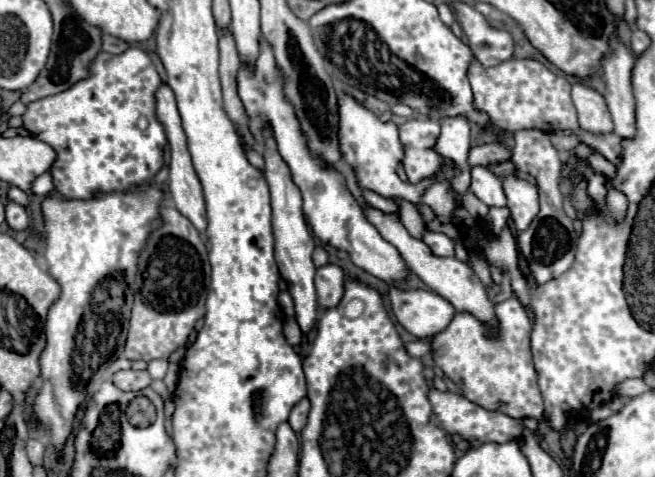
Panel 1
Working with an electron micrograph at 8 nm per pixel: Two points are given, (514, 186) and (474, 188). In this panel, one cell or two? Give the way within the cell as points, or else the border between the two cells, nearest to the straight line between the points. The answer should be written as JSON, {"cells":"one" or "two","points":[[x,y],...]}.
{"cells":"two","points":[[486,165],[488,169],[491,169],[491,172],[495,173],[495,176],[499,177],[505,196],[507,196],[507,206]]}

